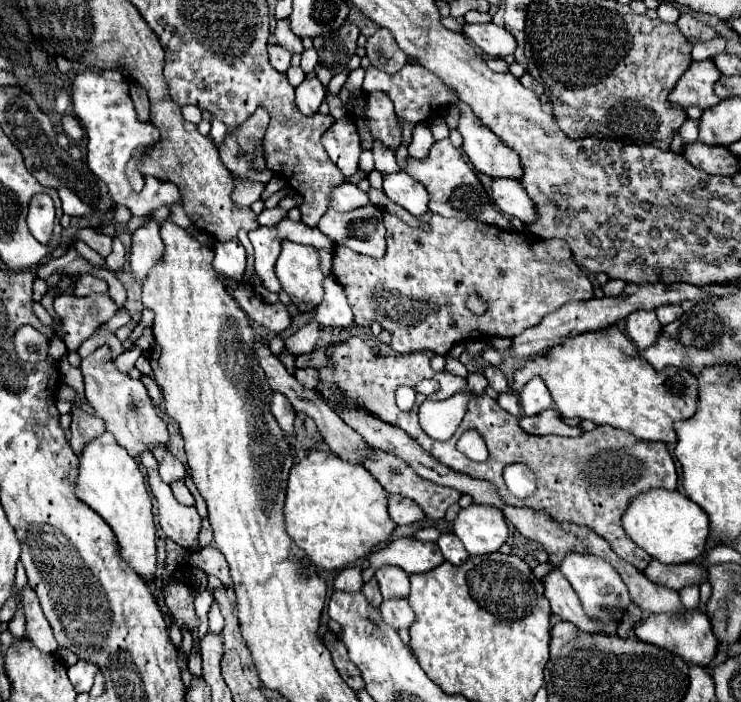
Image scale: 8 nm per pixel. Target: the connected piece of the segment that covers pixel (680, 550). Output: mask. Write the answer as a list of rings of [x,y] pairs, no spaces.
[[[649,489],[633,497],[621,517],[629,539],[661,563],[689,563],[705,551],[709,527],[707,513],[677,491]]]

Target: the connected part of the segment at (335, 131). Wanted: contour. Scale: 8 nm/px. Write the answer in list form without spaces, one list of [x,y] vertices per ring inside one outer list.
[[[343,117],[335,121],[325,133],[323,133],[323,147],[329,153],[331,161],[347,175],[351,177],[357,173],[359,167],[359,155],[361,155],[361,143],[355,129],[355,123],[351,117]]]

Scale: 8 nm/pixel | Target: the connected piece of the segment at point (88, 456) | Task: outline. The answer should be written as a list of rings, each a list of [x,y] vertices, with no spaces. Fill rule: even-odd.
[[[103,433],[89,441],[79,453],[79,473],[75,479],[75,495],[87,503],[95,513],[99,513],[115,531],[121,557],[145,579],[155,577],[155,525],[151,513],[151,499],[139,463],[127,453],[125,447],[117,445],[111,433]]]

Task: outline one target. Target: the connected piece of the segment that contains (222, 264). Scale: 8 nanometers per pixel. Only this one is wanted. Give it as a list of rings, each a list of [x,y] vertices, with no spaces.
[[[233,239],[229,243],[217,243],[213,249],[213,267],[217,269],[217,273],[241,283],[245,275],[245,247],[241,245],[241,241]]]

